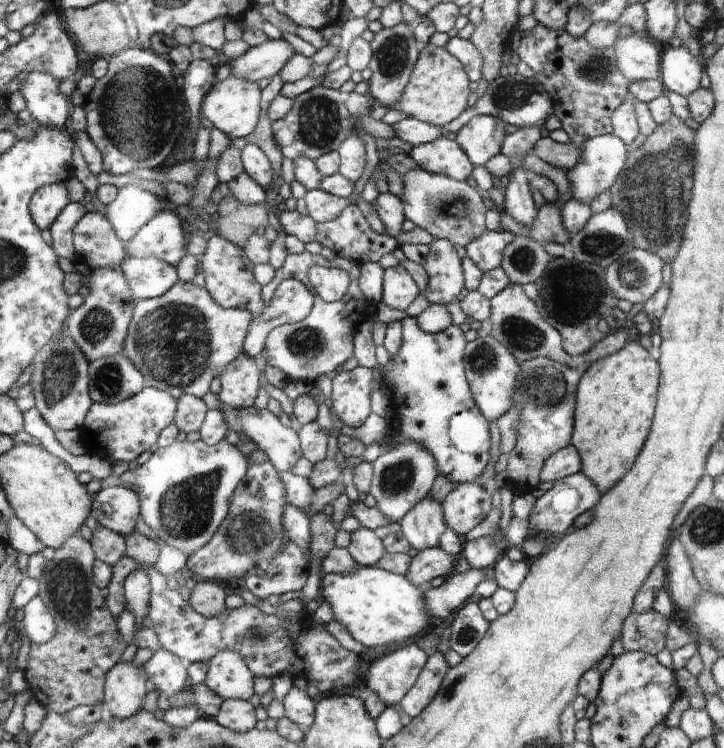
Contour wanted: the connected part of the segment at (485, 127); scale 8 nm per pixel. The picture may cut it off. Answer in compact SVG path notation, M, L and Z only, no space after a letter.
M476 115L457 132L456 142L467 153L474 165L484 165L500 153L502 141L508 134L504 119L490 115Z

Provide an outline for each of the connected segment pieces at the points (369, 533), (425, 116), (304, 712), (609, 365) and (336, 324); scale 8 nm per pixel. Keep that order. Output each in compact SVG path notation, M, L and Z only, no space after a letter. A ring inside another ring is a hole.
M362 526L352 532L347 549L359 566L376 566L376 562L387 553L375 531Z
M432 43L419 54L419 60L411 72L406 92L396 106L386 106L389 110L398 110L410 118L427 122L432 126L444 127L450 124L458 114L466 110L466 102L470 96L470 82L466 76L466 67L446 47L438 47Z
M293 685L282 700L285 716L297 724L304 732L314 724L314 702L308 696L308 690Z
M627 342L618 352L589 365L576 389L572 444L581 456L581 471L602 493L614 489L634 464L654 414L659 361L640 343Z
M342 260L344 270L348 272L350 284L344 298L334 302L326 302L315 295L314 308L310 316L304 321L292 324L283 324L268 334L264 350L265 358L274 368L285 372L289 381L314 383L320 374L330 375L353 356L354 332L358 324L370 316L375 317L376 306L368 299L364 300L363 291L358 288L359 265L350 260Z

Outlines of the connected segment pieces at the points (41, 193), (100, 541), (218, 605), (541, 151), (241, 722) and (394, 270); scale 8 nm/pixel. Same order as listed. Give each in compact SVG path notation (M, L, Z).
M65 183L44 186L36 192L31 204L36 224L42 230L51 229L70 204L70 191Z
M99 525L93 532L91 541L92 546L95 546L97 558L114 567L128 555L127 537L112 528Z
M199 579L197 585L192 590L192 606L208 618L218 616L226 612L224 610L224 588L218 586L214 580Z
M540 137L534 144L534 154L540 160L565 171L580 162L582 152L583 149L574 146L571 142L559 143L550 137Z
M223 699L222 708L214 720L234 732L246 732L256 726L254 706L246 700Z
M400 264L383 269L383 272L382 301L390 308L406 310L416 297L421 294L416 282Z

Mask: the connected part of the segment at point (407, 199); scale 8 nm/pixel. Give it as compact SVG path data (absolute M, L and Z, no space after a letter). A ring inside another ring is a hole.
M417 167L404 176L403 186L403 195L400 198L407 219L430 232L435 239L442 238L456 246L465 247L486 230L484 220L489 204L478 193L477 188L471 187L466 181L457 181Z

